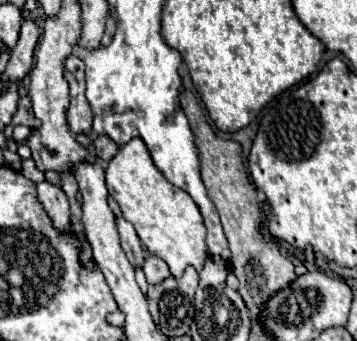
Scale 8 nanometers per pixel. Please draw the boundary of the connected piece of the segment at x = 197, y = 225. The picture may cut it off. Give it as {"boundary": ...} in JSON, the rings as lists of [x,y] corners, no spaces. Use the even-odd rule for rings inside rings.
{"boundary":[[[133,138],[123,148],[119,148],[105,170],[105,178],[109,194],[117,200],[123,218],[135,226],[141,244],[151,254],[167,262],[173,278],[179,278],[189,264],[195,270],[203,268],[207,258],[207,230],[203,216],[193,198],[183,190],[175,190],[173,184],[157,170],[141,138]]]}

